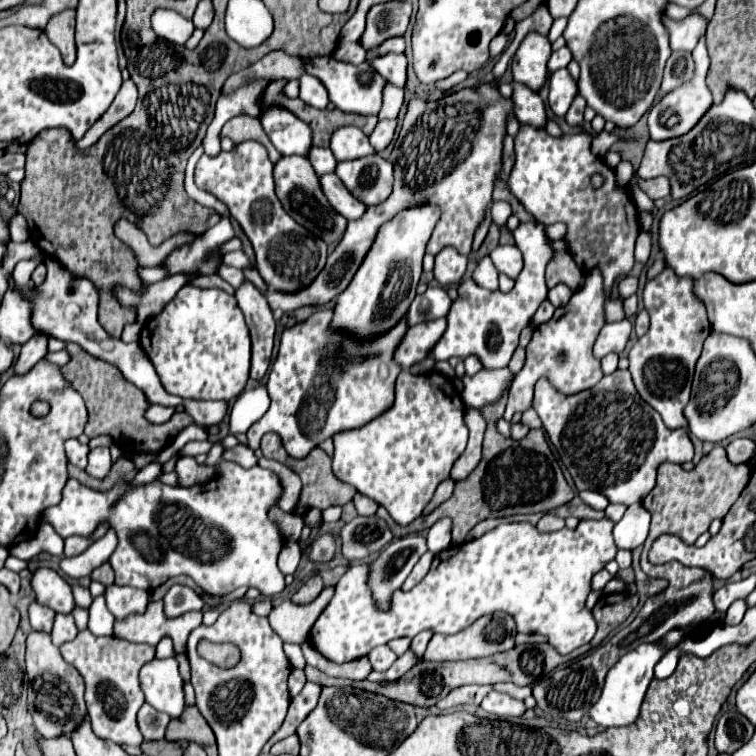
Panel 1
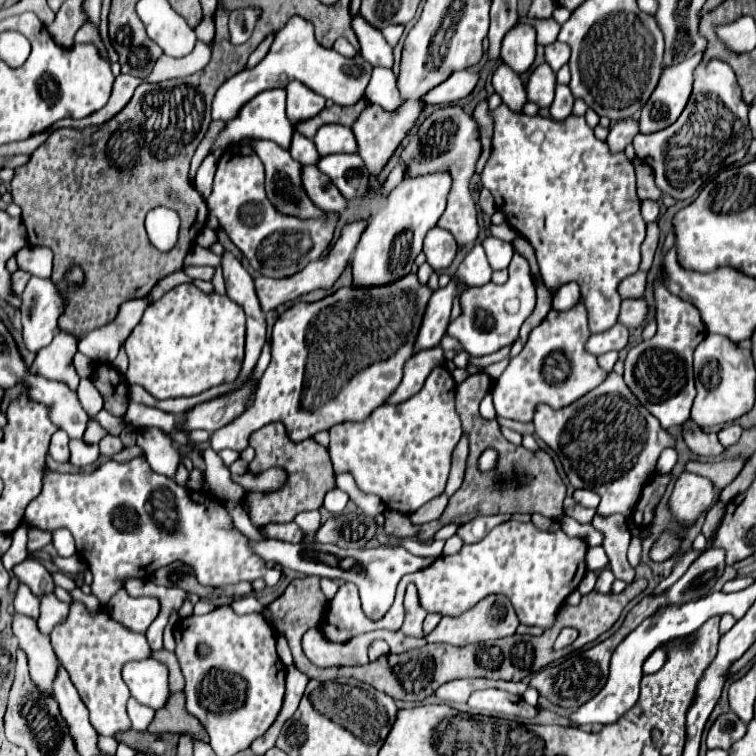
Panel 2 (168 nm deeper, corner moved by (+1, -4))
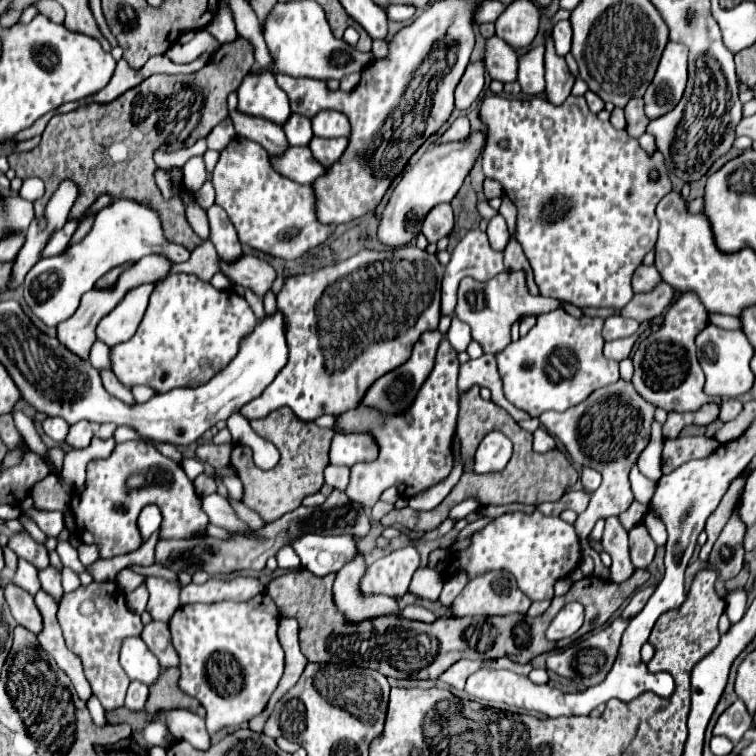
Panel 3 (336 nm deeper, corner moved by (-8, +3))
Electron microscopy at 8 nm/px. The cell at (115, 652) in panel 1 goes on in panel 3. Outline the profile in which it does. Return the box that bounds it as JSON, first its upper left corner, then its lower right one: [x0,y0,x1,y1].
[57,582,143,712]

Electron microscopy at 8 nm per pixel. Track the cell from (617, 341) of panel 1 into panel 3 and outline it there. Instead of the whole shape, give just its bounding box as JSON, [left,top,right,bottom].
[603,314,639,340]

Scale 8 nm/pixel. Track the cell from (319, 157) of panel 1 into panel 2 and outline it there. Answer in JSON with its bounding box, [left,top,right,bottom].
[290,131,320,165]

